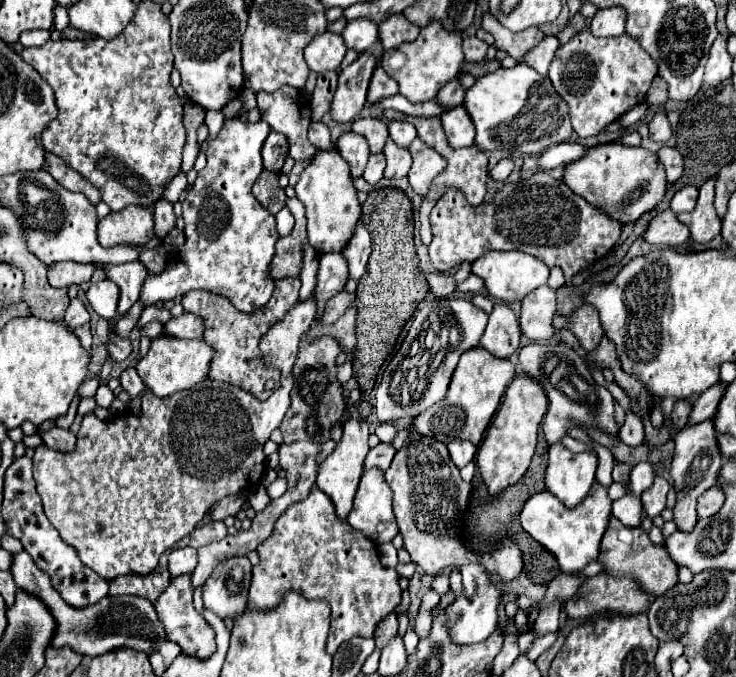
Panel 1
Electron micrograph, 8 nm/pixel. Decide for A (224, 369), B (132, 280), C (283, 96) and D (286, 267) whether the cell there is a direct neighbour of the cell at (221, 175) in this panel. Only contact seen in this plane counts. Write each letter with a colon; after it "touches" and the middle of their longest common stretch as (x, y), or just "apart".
A: touches (228, 299)
B: touches (142, 286)
C: touches (267, 123)
D: touches (272, 259)

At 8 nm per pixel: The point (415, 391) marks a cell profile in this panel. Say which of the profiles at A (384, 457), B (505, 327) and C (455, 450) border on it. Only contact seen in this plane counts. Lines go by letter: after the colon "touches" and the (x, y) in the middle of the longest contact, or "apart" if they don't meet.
A: apart
B: touches (483, 331)
C: apart

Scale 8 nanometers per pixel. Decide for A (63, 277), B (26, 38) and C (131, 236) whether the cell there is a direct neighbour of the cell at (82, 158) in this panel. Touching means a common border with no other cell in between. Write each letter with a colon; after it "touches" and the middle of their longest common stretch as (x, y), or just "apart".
A: apart
B: touches (36, 46)
C: touches (132, 204)

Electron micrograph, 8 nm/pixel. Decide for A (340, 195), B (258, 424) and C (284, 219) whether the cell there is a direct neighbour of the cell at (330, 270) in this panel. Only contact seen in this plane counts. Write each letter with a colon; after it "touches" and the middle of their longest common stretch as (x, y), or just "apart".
A: touches (331, 251)
B: touches (317, 306)
C: apart

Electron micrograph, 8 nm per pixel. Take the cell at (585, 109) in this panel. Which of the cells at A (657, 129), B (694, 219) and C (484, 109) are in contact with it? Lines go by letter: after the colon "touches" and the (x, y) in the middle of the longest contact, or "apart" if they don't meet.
A: apart
B: apart
C: touches (562, 99)

